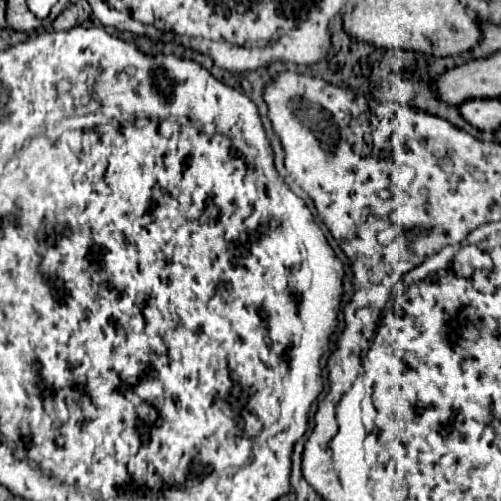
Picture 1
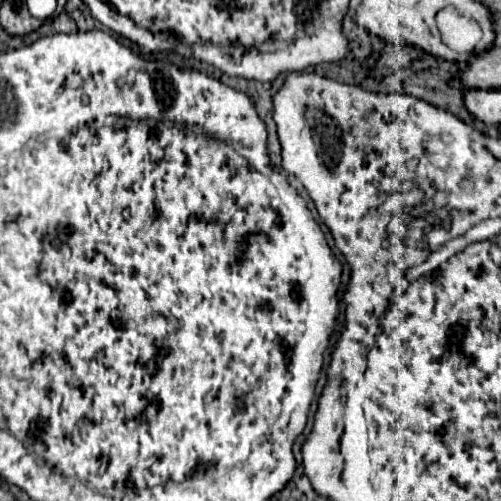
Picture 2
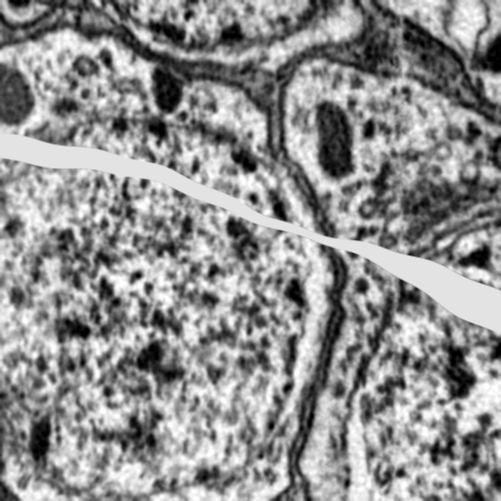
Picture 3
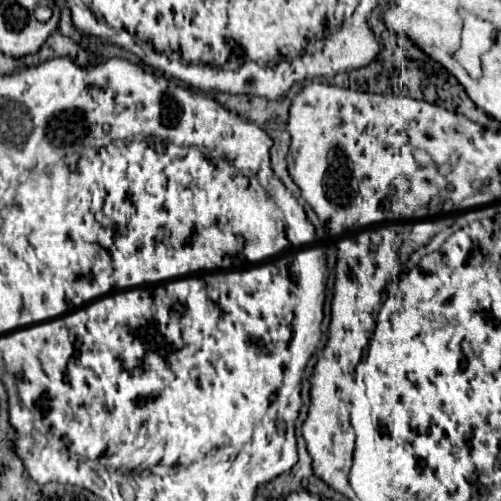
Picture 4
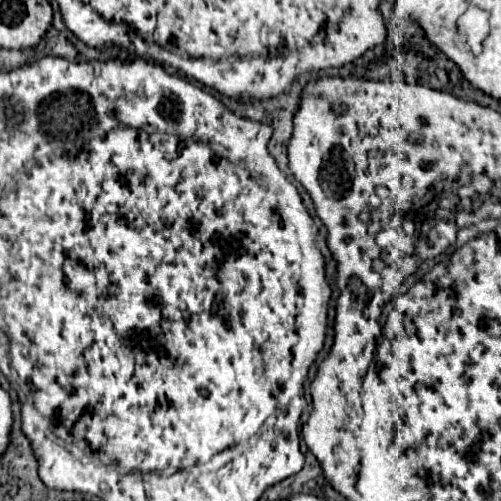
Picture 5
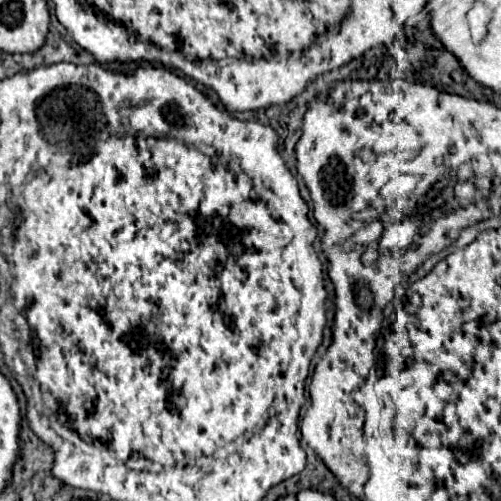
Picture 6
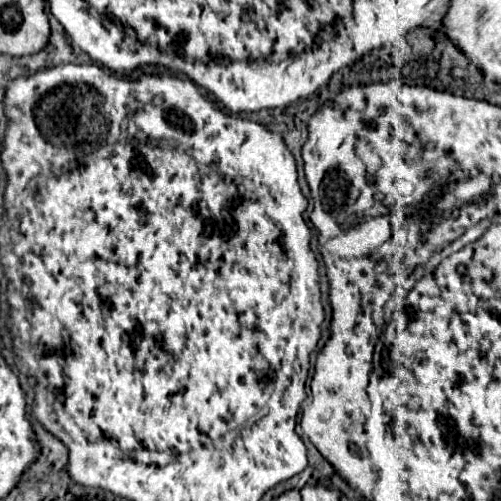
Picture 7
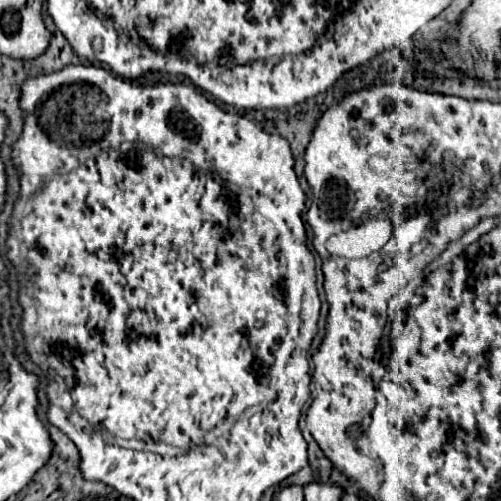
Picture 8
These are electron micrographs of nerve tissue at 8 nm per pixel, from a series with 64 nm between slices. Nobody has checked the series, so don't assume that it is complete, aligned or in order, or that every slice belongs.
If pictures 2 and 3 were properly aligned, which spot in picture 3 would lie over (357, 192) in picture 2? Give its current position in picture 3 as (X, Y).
(359, 185)

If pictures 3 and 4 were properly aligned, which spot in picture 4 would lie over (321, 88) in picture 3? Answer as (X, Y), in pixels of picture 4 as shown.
(321, 115)

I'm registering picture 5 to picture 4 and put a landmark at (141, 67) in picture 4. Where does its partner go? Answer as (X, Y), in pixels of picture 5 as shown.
(138, 57)

